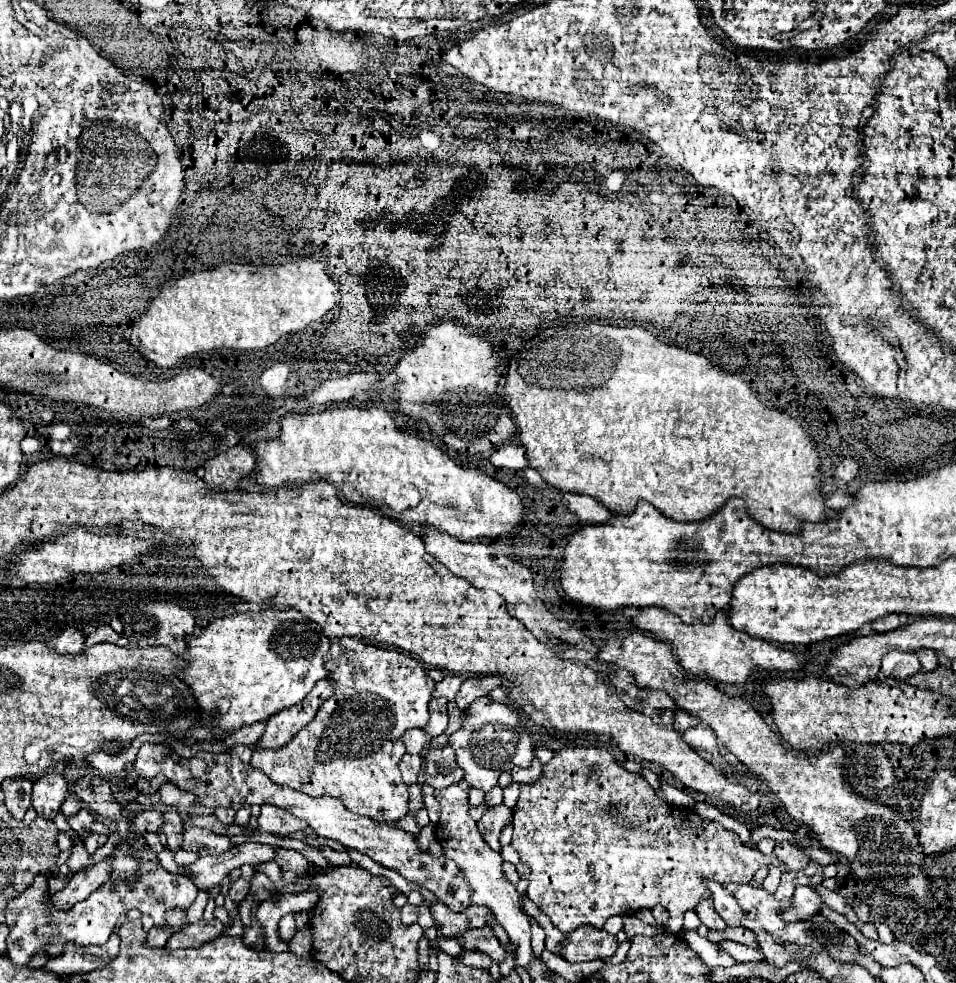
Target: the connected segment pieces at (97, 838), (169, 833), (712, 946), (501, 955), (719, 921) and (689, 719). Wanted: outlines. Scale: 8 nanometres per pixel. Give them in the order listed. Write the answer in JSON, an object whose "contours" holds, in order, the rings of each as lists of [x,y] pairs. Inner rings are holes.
{"contours":[[[[94,833],[94,835],[88,835],[88,837],[86,837],[84,847],[86,847],[86,851],[88,851],[90,855],[94,855],[96,849],[102,847],[106,841],[108,841],[108,835],[96,835],[96,833]]],[[[168,809],[162,815],[164,815],[164,823],[162,823],[160,831],[168,839],[168,849],[180,849],[180,839],[182,839],[182,833],[184,833],[180,813],[176,809]]],[[[684,931],[686,943],[702,957],[702,961],[708,967],[732,967],[736,961],[730,953],[718,949],[718,943],[710,943],[708,939],[702,939],[696,931]]],[[[484,925],[480,929],[470,931],[470,941],[468,941],[470,951],[482,951],[486,955],[490,955],[496,963],[502,963],[506,959],[506,949],[504,945],[498,941],[494,929],[490,925]]],[[[712,899],[700,901],[700,905],[696,905],[696,913],[698,913],[700,921],[702,921],[708,929],[716,929],[716,931],[722,931],[722,929],[724,929],[724,919],[716,913]]],[[[678,709],[678,711],[675,713],[674,728],[676,731],[683,733],[688,728],[697,726],[700,723],[702,723],[700,719],[696,717],[694,718],[684,711]]]]}

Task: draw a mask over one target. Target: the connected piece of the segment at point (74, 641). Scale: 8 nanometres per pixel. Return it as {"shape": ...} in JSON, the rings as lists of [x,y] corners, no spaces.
{"shape":[[[68,627],[60,637],[58,637],[58,641],[56,641],[56,651],[60,651],[62,655],[66,653],[72,653],[72,655],[76,655],[76,653],[80,653],[82,649],[84,649],[84,639],[86,639],[86,635],[82,633],[82,629],[78,629],[78,627]]]}

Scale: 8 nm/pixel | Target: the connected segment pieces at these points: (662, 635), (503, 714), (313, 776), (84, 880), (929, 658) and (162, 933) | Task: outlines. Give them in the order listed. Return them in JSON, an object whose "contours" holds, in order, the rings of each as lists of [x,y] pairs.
{"contours":[[[[644,607],[640,609],[640,615],[632,619],[632,625],[640,631],[650,631],[660,641],[666,641],[672,645],[674,653],[678,655],[680,665],[690,675],[702,675],[708,679],[716,679],[718,683],[746,683],[746,677],[758,669],[758,671],[798,671],[802,669],[802,657],[780,649],[776,645],[770,645],[770,641],[764,639],[752,639],[744,631],[736,631],[726,621],[726,611],[718,611],[712,621],[692,621],[690,625],[682,623],[676,615],[660,609],[660,607]]],[[[480,697],[466,709],[462,729],[450,735],[450,745],[456,751],[456,761],[466,773],[468,787],[482,791],[496,787],[502,771],[512,771],[514,767],[530,767],[534,759],[534,745],[526,723],[508,705],[490,697]]],[[[334,639],[330,643],[330,655],[328,679],[334,683],[334,693],[320,705],[316,717],[284,747],[256,747],[250,765],[266,773],[276,785],[286,785],[310,797],[338,797],[352,813],[368,817],[376,823],[394,825],[408,813],[408,787],[398,769],[400,759],[406,753],[402,735],[410,727],[428,725],[428,703],[436,683],[428,677],[424,663],[418,659],[392,649],[378,649],[358,639]]],[[[110,857],[102,859],[100,863],[96,863],[92,867],[92,871],[86,871],[84,875],[72,875],[70,883],[66,883],[66,887],[58,893],[54,893],[48,901],[48,905],[54,905],[58,911],[70,911],[76,903],[84,901],[90,897],[90,893],[94,893],[100,885],[104,885],[108,881],[110,875]]],[[[920,649],[916,653],[920,657],[920,663],[922,663],[924,671],[934,671],[938,667],[938,657],[936,657],[936,653],[932,649]]],[[[164,923],[164,925],[154,925],[150,931],[148,931],[148,939],[146,939],[146,943],[152,947],[164,947],[166,943],[168,943],[168,939],[172,937],[172,927],[168,925],[168,923]]]]}

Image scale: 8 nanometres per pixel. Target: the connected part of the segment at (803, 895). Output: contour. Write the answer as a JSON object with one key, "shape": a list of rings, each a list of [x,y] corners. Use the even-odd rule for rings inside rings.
{"shape":[[[796,887],[794,895],[792,895],[792,903],[788,909],[778,911],[784,923],[794,923],[794,921],[806,921],[810,919],[820,905],[820,897],[814,889],[810,887]]]}

